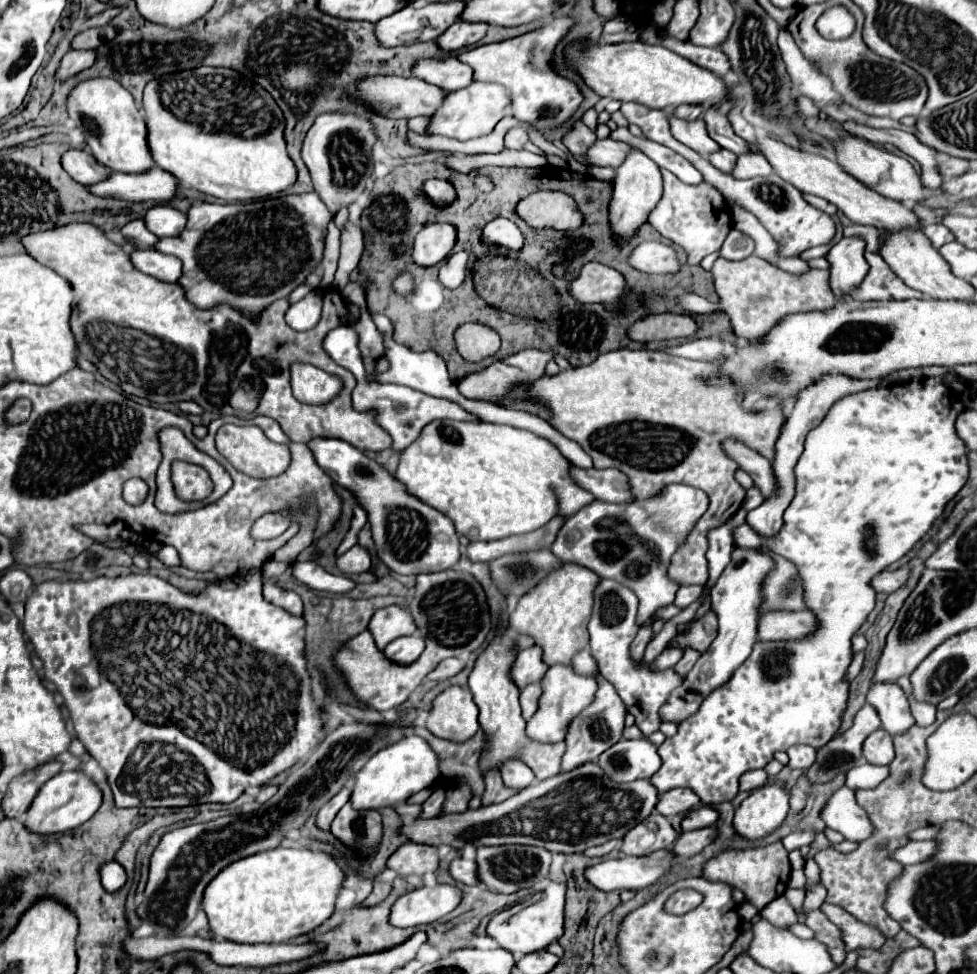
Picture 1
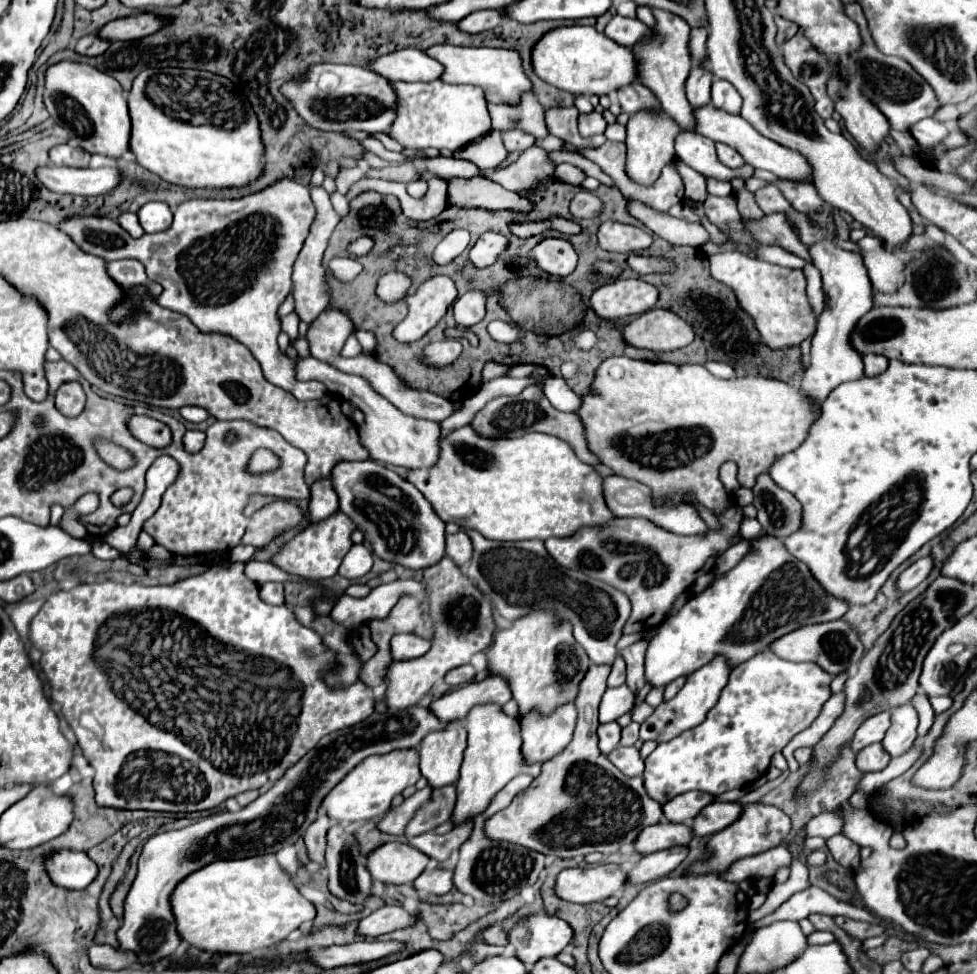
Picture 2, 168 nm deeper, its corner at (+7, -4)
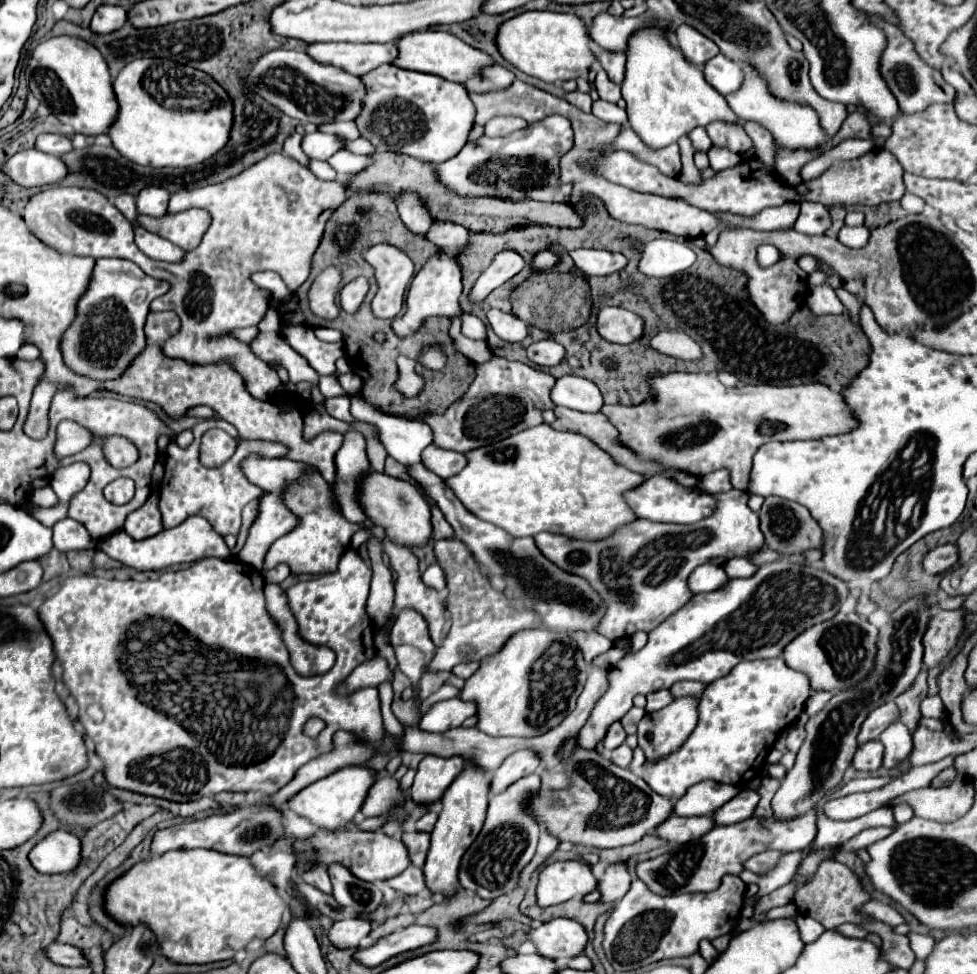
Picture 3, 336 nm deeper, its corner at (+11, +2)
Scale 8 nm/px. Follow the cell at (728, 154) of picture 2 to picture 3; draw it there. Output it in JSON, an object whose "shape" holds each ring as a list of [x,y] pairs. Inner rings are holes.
{"shape":[[[713,122],[705,130],[707,130],[713,146],[727,148],[727,150],[731,150],[735,154],[743,154],[743,152],[747,152],[753,146],[751,138],[745,134],[743,126],[739,126],[739,124]]]}

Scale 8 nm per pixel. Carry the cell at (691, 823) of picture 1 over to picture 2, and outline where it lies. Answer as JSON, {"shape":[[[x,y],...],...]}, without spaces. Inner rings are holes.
{"shape":[[[715,802],[693,820],[693,832],[695,836],[711,836],[723,828],[727,828],[731,822],[739,820],[743,814],[743,804],[739,802]]]}

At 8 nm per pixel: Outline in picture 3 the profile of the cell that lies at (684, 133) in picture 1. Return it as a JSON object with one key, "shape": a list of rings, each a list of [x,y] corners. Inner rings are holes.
{"shape":[[[647,10],[645,14],[641,14],[637,18],[625,18],[625,16],[615,18],[615,16],[603,12],[603,14],[595,16],[595,20],[593,20],[591,38],[603,50],[625,54],[629,38],[643,28],[665,28],[667,34],[675,36],[677,24],[671,18],[665,18],[653,10]]]}

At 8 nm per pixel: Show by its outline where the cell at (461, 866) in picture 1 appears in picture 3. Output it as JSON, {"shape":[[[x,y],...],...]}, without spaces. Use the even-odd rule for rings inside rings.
{"shape":[[[413,864],[403,874],[389,878],[387,886],[391,886],[397,892],[403,892],[403,894],[421,894],[427,888],[427,884],[423,880],[423,870],[415,868]]]}

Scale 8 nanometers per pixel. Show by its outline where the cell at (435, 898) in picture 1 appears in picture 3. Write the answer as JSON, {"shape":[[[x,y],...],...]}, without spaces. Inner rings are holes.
{"shape":[[[347,918],[333,922],[329,928],[329,940],[337,948],[357,948],[359,942],[371,932],[369,918]]]}

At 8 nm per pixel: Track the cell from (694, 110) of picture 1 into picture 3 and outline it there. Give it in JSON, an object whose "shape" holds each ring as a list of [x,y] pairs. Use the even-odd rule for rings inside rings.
{"shape":[[[681,24],[677,28],[677,42],[679,42],[679,48],[681,48],[685,60],[699,68],[703,62],[707,62],[719,54],[719,48],[715,42],[711,42],[709,38],[705,38],[701,32],[697,32],[695,28],[691,28],[687,24]]]}

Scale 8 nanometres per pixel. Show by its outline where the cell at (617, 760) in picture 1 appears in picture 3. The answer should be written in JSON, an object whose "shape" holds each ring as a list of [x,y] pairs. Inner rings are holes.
{"shape":[[[623,742],[619,748],[615,748],[611,754],[611,760],[615,764],[619,764],[621,768],[627,768],[631,764],[631,758],[633,758],[633,750],[627,746],[627,742]]]}

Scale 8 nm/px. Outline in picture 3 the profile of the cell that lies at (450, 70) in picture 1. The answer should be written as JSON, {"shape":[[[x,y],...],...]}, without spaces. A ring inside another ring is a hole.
{"shape":[[[331,42],[331,44],[309,44],[307,54],[317,62],[341,66],[351,74],[367,74],[379,64],[393,64],[395,60],[395,44],[347,44],[347,42]]]}

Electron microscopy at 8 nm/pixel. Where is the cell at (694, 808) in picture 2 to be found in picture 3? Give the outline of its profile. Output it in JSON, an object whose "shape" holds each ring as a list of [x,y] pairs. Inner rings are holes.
{"shape":[[[713,780],[695,784],[683,794],[683,800],[677,800],[673,804],[673,814],[711,816],[717,808],[721,808],[725,802],[729,802],[737,792],[739,792],[739,788],[735,788],[731,784],[715,784]]]}

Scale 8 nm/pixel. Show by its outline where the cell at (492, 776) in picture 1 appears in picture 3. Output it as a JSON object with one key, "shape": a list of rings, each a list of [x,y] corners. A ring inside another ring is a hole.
{"shape":[[[407,830],[407,832],[403,832],[401,840],[403,840],[403,844],[409,850],[411,864],[415,864],[415,866],[421,868],[425,864],[427,850],[429,850],[429,834],[417,832],[417,830]]]}

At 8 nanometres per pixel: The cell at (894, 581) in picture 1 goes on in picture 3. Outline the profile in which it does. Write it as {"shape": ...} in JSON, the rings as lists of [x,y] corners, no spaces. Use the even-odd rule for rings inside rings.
{"shape":[[[943,544],[943,546],[935,546],[933,550],[929,550],[923,560],[923,570],[927,574],[939,574],[951,566],[957,564],[957,548],[953,544]]]}

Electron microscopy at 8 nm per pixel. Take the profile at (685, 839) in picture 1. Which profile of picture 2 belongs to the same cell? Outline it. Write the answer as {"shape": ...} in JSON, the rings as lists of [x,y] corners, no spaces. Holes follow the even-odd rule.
{"shape":[[[675,846],[675,848],[667,848],[667,850],[659,850],[659,852],[643,856],[627,872],[627,884],[645,884],[645,882],[653,882],[657,878],[667,876],[683,862],[687,852],[689,852],[687,846]]]}

